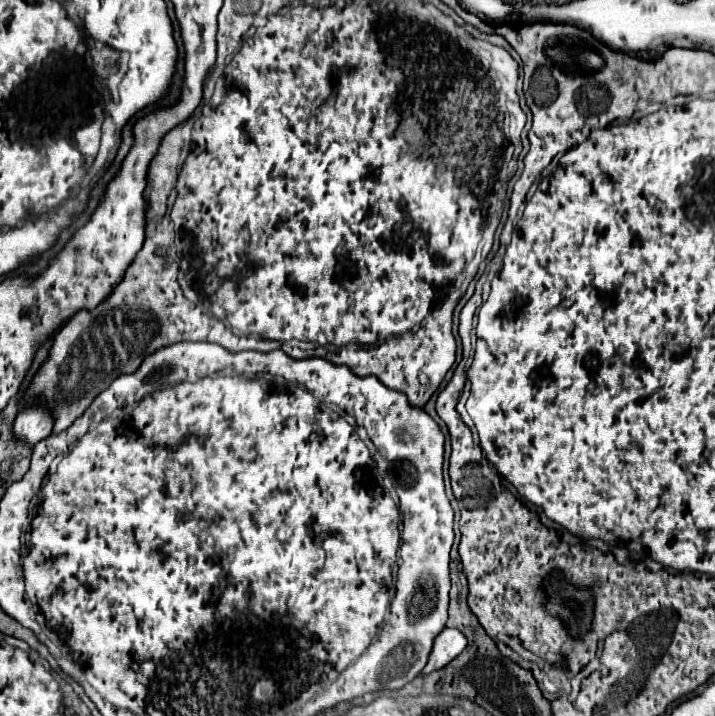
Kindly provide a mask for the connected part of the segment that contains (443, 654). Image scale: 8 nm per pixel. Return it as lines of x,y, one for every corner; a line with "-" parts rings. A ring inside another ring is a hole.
444,629
436,637
434,649
430,653
430,659
428,659
428,665
422,669
420,675
430,675
430,673
442,669
454,657
458,657
464,651
464,647
466,647
466,637
458,629

